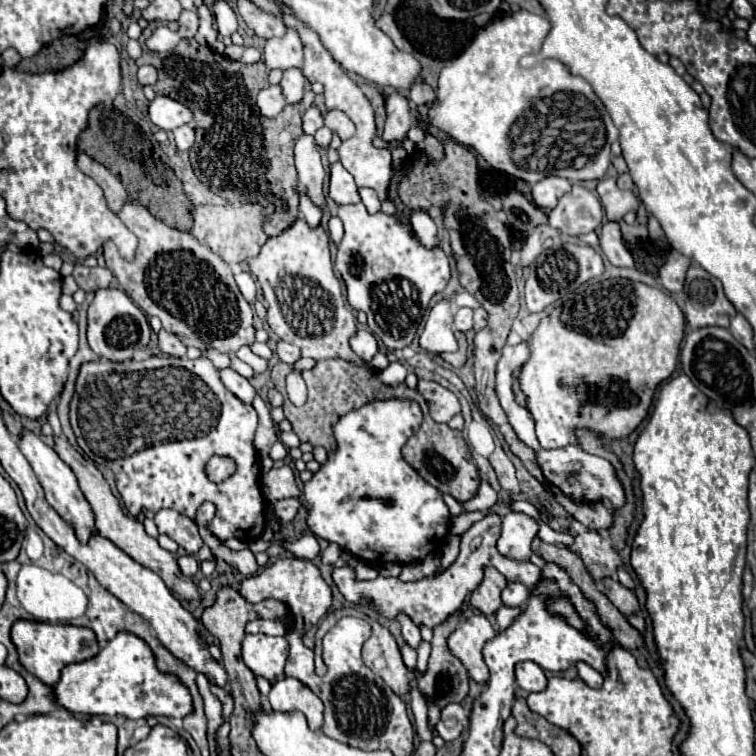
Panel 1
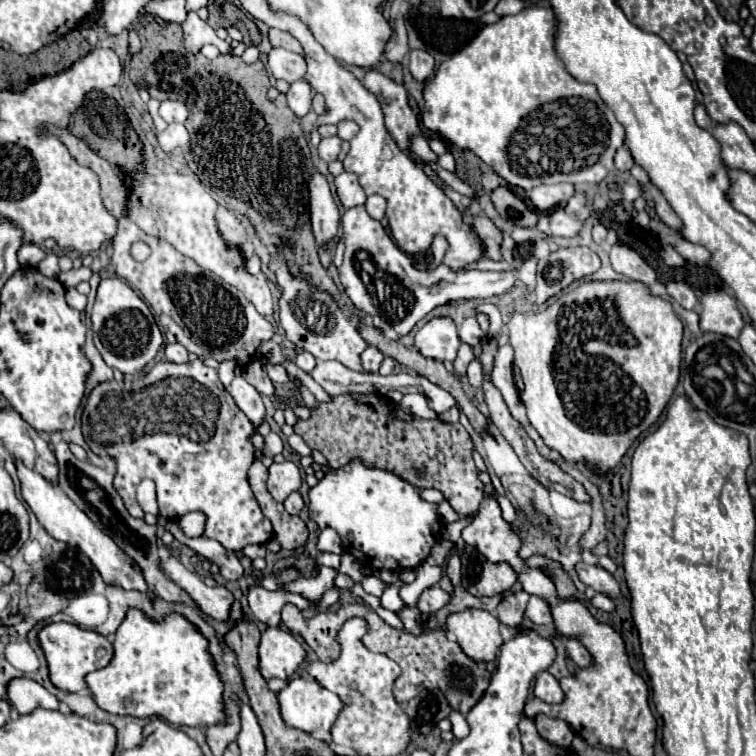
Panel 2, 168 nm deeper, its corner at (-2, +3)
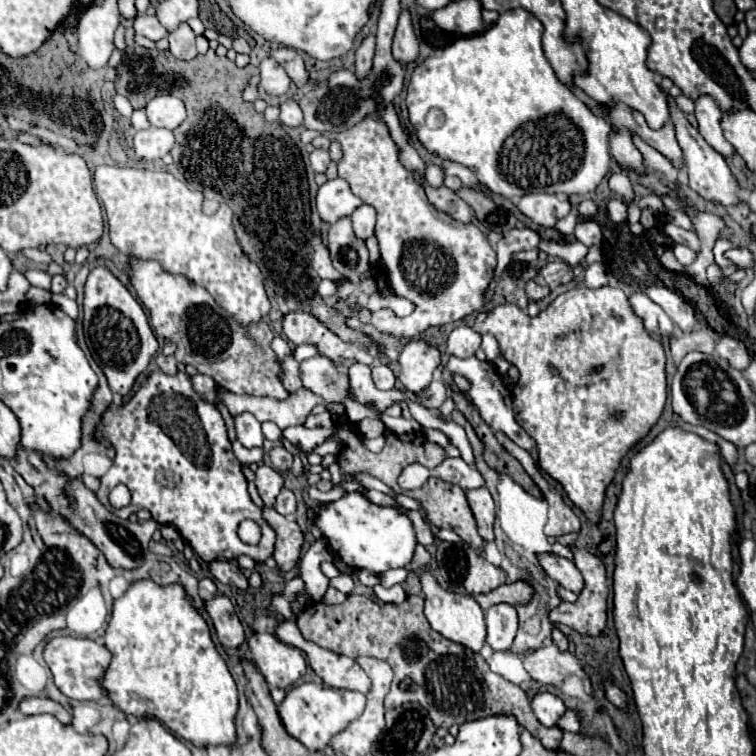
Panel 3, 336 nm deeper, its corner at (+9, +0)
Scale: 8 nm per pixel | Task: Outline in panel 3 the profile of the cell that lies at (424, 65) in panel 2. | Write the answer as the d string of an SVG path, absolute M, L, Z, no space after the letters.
M407 10L401 12L399 24L397 24L397 34L393 38L393 58L403 64L415 62L419 58L419 46L417 46L417 38L411 26L411 16Z

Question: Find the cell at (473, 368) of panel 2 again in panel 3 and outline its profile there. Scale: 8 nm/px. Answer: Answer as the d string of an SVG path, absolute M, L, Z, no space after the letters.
M451 356L449 362L447 362L447 368L449 368L449 372L461 374L463 378L469 380L471 388L469 388L467 396L469 396L471 402L477 406L481 418L483 418L495 432L503 432L505 436L509 436L517 446L521 446L521 448L527 450L527 452L533 452L533 450L535 450L535 440L515 422L515 416L513 416L513 398L511 398L511 392L509 392L507 384L503 384L501 376L497 374L495 366L493 366L489 360L477 360L475 356L471 356L471 358L455 358L455 356Z

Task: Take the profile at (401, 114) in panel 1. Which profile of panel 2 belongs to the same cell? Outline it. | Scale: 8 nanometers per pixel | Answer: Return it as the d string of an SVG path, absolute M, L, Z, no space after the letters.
M422 135L412 137L412 151L414 151L420 159L424 159L426 163L436 163L436 161L438 161L438 155L430 149L428 141L426 141Z

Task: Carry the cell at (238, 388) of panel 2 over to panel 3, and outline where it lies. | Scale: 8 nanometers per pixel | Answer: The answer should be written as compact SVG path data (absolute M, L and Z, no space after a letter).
M249 412L237 414L237 416L235 416L235 426L237 426L237 440L239 440L245 448L263 446L261 424L257 422L257 418L253 418L253 414L249 414Z

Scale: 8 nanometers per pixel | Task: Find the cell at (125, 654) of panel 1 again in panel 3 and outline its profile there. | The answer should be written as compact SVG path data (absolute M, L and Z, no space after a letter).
M151 580L133 582L131 588L113 602L113 616L103 638L113 660L99 682L113 706L137 718L155 718L173 734L191 740L195 746L227 746L235 740L233 720L237 714L237 686L211 642L205 620L185 598L181 586L157 586Z

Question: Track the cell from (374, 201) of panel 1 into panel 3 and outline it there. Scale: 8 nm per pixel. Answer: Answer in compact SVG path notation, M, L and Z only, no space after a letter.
M361 204L353 214L351 214L351 220L353 220L353 228L355 228L355 234L363 240L367 240L371 234L373 234L373 226L375 226L375 208L369 206L369 204Z

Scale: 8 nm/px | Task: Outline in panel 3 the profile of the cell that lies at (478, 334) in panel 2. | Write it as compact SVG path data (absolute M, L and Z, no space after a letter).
M465 324L457 326L447 338L447 350L449 350L449 354L453 354L457 358L473 356L477 352L479 344L481 344L481 336L471 326L465 326Z

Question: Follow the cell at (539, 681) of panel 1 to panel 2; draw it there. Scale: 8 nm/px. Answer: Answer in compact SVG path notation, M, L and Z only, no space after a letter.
M544 671L544 673L540 673L536 677L534 695L538 699L542 699L544 703L550 703L550 705L556 705L556 703L562 703L564 701L564 691L560 689L558 681L548 671Z

